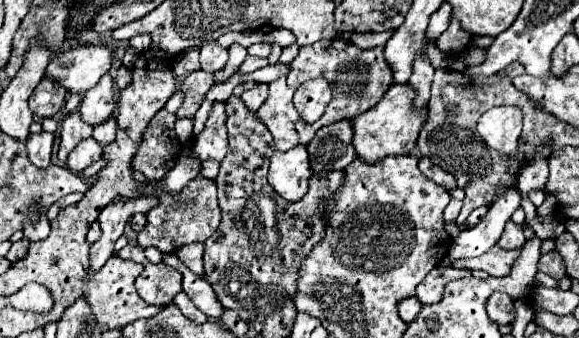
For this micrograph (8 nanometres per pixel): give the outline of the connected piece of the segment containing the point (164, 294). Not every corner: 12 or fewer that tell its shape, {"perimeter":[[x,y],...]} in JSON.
{"perimeter":[[148,263],[136,291],[150,305],[168,305],[182,291],[182,275]]}

